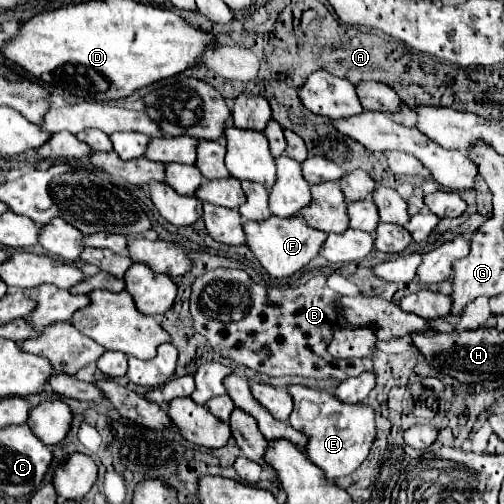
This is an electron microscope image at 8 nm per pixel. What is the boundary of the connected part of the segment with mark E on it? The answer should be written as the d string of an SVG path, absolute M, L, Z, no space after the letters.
M289 385L289 395L293 397L293 411L289 415L289 425L307 437L305 453L307 457L325 471L327 479L337 479L353 473L369 455L375 439L375 413L373 407L363 403L347 405L329 395L327 391L309 389L303 385Z

